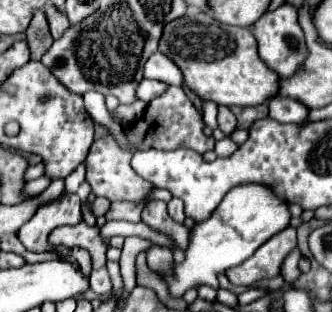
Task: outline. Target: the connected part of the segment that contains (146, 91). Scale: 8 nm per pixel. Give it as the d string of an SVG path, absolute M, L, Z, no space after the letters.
M144 79L144 81L140 81L140 85L138 85L138 89L136 89L136 97L140 99L140 101L152 101L156 95L162 95L164 91L166 91L166 87L168 85L164 85L164 83L160 83L160 81L148 81L148 79Z

